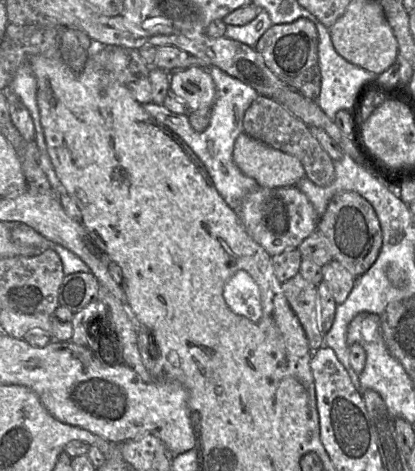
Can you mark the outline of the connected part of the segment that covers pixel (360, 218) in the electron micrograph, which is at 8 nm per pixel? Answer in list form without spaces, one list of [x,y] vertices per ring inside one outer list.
[[[353,191],[337,193],[319,218],[316,231],[326,240],[332,261],[337,261],[354,277],[364,274],[376,261],[383,243],[379,219],[372,205]]]

